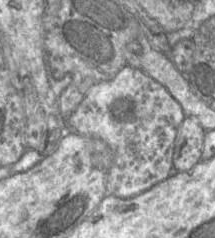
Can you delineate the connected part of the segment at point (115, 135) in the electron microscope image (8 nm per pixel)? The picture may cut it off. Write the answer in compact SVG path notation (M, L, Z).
M126 65L114 79L94 82L76 110L68 117L67 127L82 136L98 138L109 146L112 161L106 179L107 194L127 199L170 177L175 139L184 118L185 114L180 104L163 85L140 68Z

